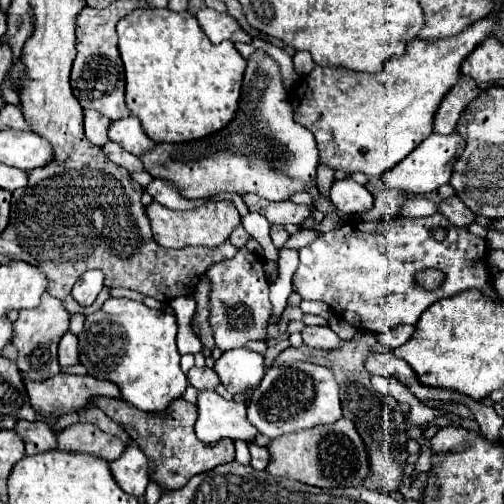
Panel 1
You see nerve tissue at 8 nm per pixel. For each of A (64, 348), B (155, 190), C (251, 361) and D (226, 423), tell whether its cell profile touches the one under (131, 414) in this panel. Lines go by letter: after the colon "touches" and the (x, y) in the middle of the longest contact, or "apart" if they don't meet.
A: apart
B: apart
C: apart
D: touches (199, 438)

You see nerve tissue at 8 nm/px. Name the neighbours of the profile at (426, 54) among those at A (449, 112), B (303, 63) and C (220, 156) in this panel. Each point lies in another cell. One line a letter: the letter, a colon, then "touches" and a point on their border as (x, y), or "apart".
A: touches (442, 101)
B: touches (309, 72)
C: touches (307, 129)

